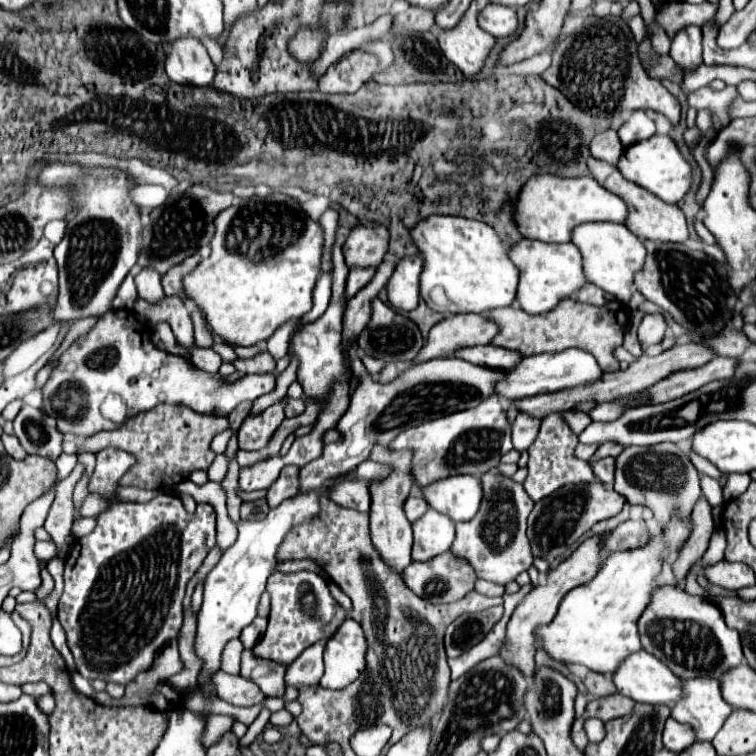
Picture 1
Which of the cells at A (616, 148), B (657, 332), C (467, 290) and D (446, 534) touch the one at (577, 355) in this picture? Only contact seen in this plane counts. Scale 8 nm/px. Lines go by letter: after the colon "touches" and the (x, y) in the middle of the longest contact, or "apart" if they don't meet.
A: apart
B: apart
C: apart
D: apart

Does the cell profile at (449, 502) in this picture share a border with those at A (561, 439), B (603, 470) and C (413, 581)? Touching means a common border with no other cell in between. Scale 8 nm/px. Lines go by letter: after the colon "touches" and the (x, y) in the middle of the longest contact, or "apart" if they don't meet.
A: apart
B: apart
C: apart

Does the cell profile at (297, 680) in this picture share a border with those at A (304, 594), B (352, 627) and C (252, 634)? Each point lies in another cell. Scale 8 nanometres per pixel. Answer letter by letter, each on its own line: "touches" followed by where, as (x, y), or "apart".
A: touches (303, 650)
B: touches (323, 662)
C: apart

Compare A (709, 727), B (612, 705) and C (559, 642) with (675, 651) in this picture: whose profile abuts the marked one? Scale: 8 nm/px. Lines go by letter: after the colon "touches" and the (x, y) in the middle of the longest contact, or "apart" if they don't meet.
A: touches (701, 676)
B: apart
C: touches (640, 616)

